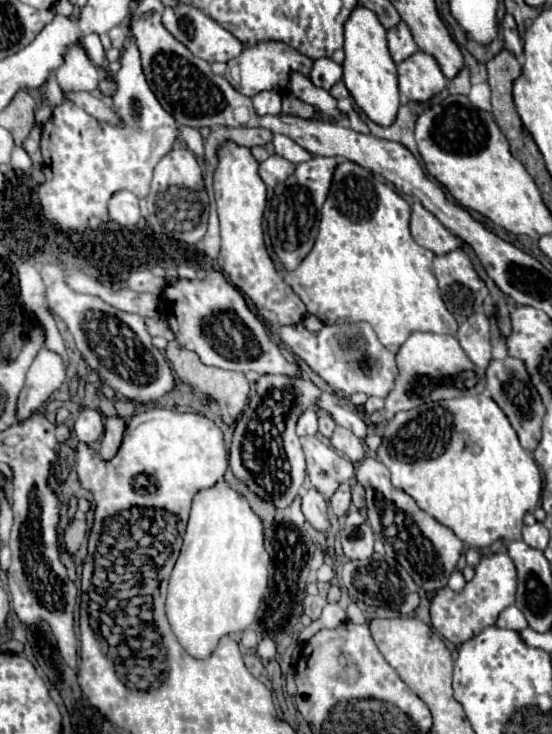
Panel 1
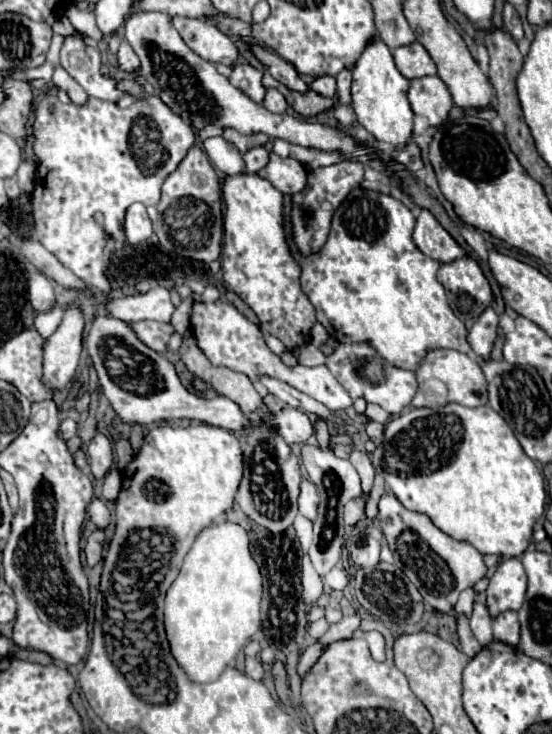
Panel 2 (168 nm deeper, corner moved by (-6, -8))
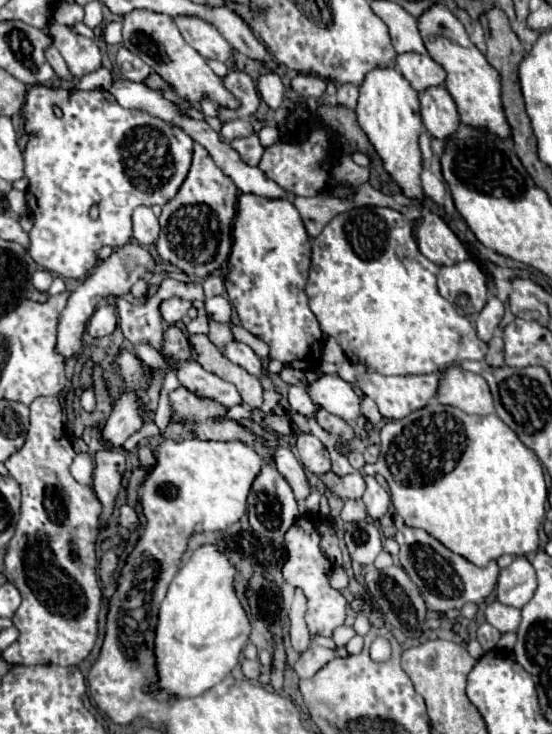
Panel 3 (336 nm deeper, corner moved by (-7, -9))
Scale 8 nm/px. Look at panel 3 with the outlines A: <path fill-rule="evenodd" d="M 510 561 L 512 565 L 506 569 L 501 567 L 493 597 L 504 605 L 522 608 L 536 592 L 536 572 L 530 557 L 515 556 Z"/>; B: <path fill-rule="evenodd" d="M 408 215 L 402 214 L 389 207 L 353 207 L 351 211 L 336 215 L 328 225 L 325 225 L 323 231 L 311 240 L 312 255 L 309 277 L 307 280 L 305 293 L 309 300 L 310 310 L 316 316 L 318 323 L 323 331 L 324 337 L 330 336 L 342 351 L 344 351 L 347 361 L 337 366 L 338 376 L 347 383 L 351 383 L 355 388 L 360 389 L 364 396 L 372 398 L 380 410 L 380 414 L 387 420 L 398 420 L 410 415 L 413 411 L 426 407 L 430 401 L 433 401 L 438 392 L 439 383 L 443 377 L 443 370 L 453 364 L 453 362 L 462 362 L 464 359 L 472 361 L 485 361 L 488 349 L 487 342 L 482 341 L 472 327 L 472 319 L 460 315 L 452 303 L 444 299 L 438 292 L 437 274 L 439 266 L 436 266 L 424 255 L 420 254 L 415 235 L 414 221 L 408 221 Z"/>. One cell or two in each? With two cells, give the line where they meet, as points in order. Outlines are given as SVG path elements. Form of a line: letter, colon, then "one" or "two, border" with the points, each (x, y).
A: one
B: two, border (347, 360), (360, 363), (369, 371), (385, 375), (442, 372)

